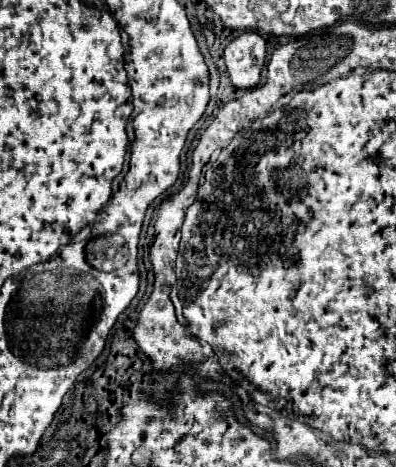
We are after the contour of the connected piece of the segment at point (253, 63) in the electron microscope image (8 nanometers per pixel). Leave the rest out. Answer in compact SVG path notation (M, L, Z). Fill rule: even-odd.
M245 31L225 49L225 65L231 83L237 89L253 89L265 67L265 39L259 33Z

